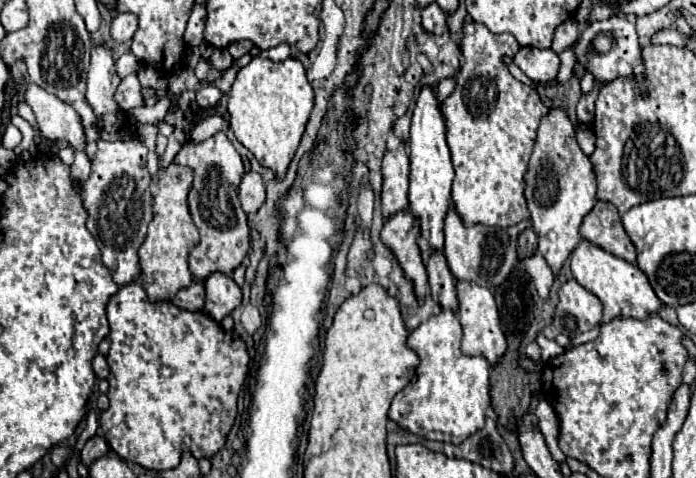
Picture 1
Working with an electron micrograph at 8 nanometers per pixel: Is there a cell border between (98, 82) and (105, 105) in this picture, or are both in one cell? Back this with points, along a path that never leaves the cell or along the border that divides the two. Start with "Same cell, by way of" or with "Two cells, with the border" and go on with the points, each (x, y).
Same cell, by way of (99, 94)

